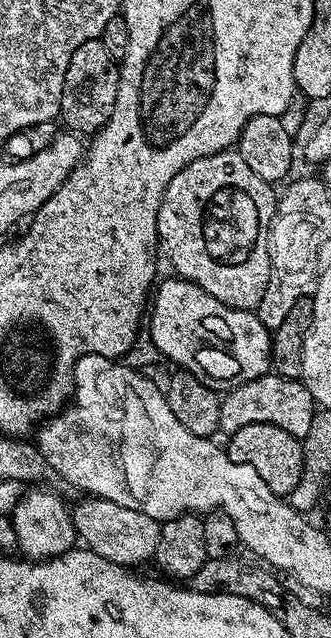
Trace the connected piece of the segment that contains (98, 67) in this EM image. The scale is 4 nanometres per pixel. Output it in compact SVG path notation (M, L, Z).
M99 39L88 40L72 52L68 60L68 72L64 72L60 111L61 121L66 121L67 131L90 136L106 125L116 108L119 69L119 63L112 56L108 56L108 48L104 48Z

